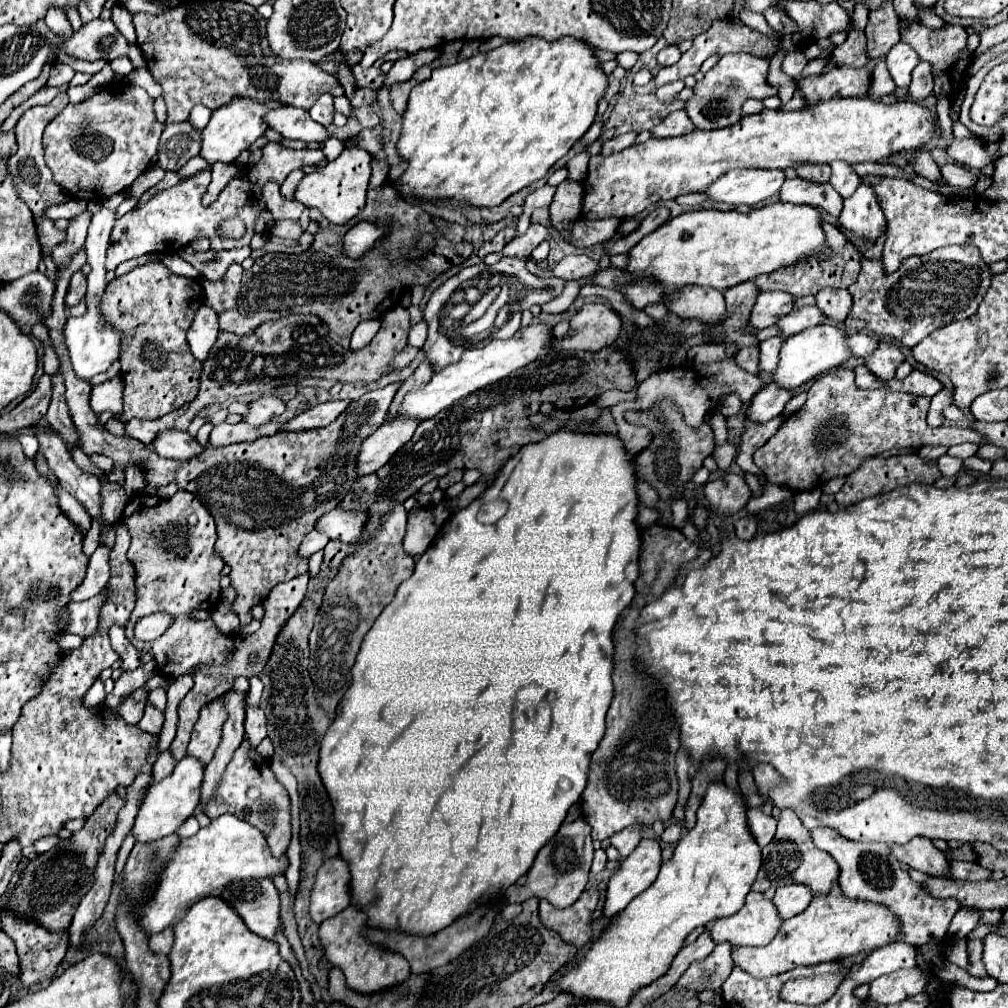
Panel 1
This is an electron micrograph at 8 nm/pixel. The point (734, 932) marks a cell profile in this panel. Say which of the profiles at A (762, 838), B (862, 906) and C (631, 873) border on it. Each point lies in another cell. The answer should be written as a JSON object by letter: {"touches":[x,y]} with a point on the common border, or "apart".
{"A":"apart","B":{"touches":[761,945]},"C":{"touches":[732,913]}}

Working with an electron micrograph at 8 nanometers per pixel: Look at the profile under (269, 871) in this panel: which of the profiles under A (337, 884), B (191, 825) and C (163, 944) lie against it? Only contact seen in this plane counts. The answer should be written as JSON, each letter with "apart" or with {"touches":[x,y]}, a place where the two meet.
{"A":"apart","B":{"touches":[192,835]},"C":{"touches":[161,930]}}

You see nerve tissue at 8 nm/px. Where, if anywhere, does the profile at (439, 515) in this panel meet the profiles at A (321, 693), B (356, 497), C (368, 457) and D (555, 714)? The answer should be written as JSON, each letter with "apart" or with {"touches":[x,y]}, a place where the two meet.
{"A":{"touches":[403,537]},"B":"apart","C":"apart","D":{"touches":[437,534]}}

